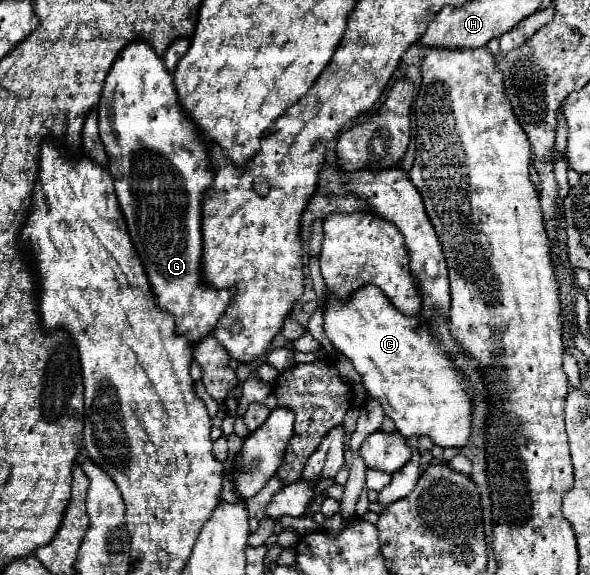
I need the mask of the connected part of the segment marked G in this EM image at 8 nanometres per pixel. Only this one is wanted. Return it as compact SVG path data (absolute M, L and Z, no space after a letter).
M141 39L131 41L117 55L107 73L97 113L115 193L157 303L175 315L179 333L197 343L211 333L233 295L231 289L205 287L199 279L201 197L213 179L207 167L207 145L179 107L173 75Z

